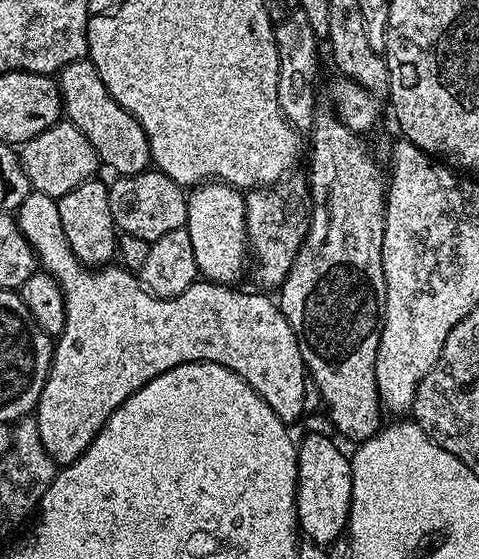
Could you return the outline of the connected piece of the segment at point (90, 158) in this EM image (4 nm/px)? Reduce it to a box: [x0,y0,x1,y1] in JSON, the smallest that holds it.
[18,120,102,199]

